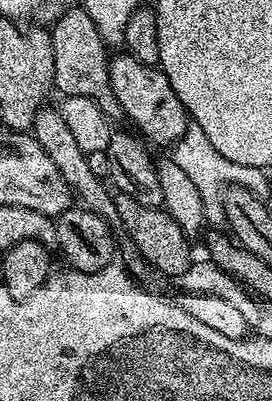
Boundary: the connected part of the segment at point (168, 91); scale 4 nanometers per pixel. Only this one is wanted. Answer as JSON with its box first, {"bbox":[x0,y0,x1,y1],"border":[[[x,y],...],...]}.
{"bbox":[109,55,189,146],"border":[[[112,55],[109,60],[109,86],[121,106],[123,116],[135,123],[134,131],[148,145],[168,144],[174,146],[183,139],[189,123],[181,98],[177,98],[169,78],[165,78],[162,68],[145,66],[132,56]]]}

